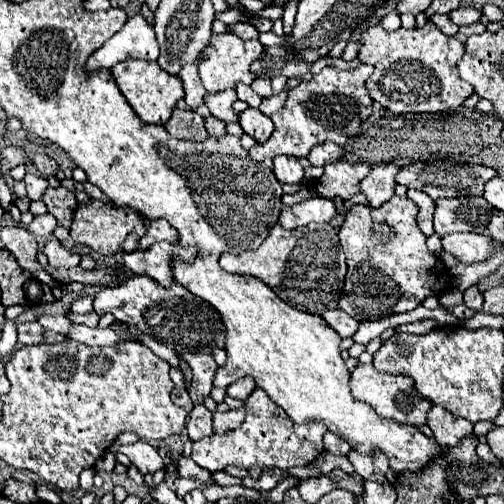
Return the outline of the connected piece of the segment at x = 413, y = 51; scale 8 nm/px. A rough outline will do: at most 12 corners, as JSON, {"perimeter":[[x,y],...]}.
{"perimeter":[[432,21],[362,31],[368,95],[394,115],[460,107],[464,45]]}

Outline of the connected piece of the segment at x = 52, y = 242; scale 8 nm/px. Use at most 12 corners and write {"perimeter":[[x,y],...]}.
{"perimeter":[[56,237],[44,243],[50,267],[78,267],[80,255]]}

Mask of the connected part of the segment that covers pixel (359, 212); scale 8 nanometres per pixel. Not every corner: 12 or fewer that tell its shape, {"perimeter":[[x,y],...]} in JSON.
{"perimeter":[[394,195],[354,205],[338,231],[356,321],[416,309],[448,287]]}

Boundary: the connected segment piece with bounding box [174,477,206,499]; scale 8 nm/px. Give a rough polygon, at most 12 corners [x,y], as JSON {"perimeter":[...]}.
{"perimeter":[[178,477],[174,491],[182,499],[192,489],[204,489],[206,483]]}

